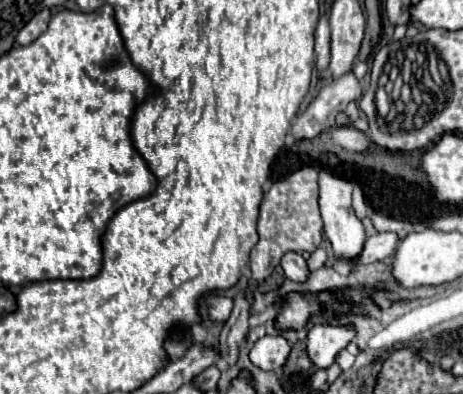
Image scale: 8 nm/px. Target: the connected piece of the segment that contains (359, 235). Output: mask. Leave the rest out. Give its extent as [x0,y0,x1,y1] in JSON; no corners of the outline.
[319,166,365,260]

